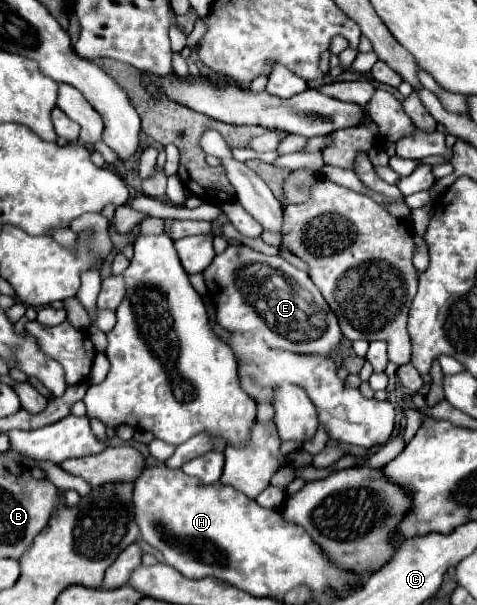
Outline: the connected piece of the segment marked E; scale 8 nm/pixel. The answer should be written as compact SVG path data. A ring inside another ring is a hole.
M230 244L222 254L216 254L212 264L202 272L208 286L210 298L216 306L218 324L234 334L260 336L270 348L290 350L294 354L310 356L328 356L332 348L338 346L342 332L336 320L336 314L330 310L320 290L314 286L310 276L296 266L288 264L282 256L266 256L252 250L246 244Z

